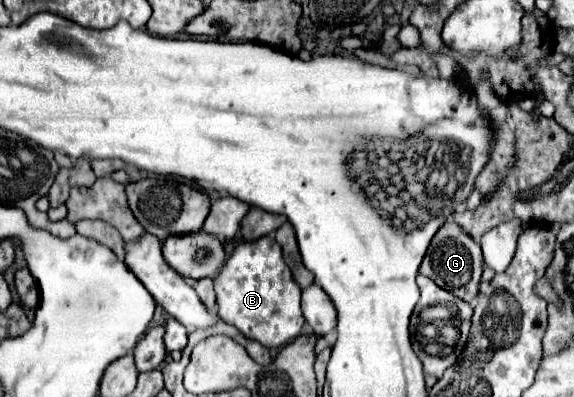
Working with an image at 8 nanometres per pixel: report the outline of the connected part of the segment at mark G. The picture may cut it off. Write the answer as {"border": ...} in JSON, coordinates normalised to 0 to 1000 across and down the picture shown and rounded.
{"border":[[[779,554],[765,574],[765,584],[754,594],[751,620],[747,620],[747,630],[733,660],[730,685],[737,695],[751,700],[768,725],[789,736],[796,751],[821,761],[834,741],[834,705],[838,705],[838,685],[841,685],[838,625],[810,579],[800,574],[800,564],[793,564],[789,554]]]}

